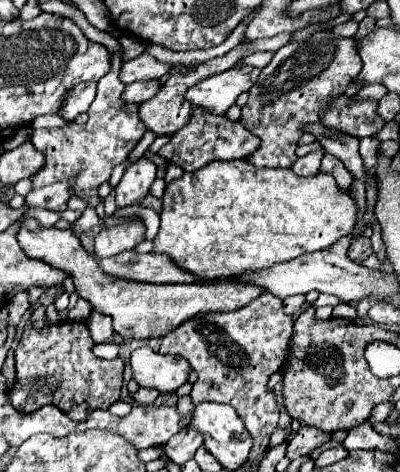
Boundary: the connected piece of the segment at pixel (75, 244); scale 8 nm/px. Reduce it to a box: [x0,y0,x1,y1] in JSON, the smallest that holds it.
[19,221,265,339]

